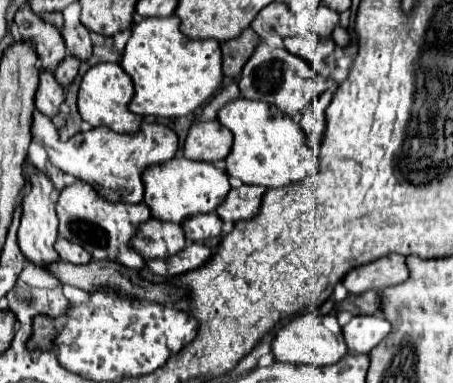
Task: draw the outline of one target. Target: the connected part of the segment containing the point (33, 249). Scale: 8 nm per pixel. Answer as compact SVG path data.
M25 160L23 164L23 174L27 180L27 188L21 196L21 224L19 224L19 246L21 252L27 256L27 260L31 260L33 264L39 266L47 266L49 262L59 260L57 252L53 250L53 244L57 240L57 216L55 216L55 204L51 200L51 192L53 192L53 182L49 180L49 176L35 168L29 160Z

